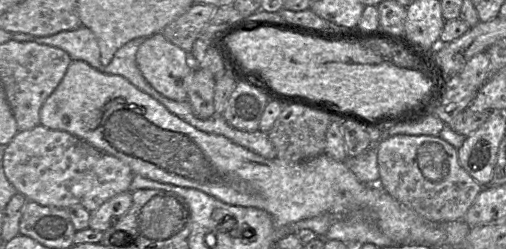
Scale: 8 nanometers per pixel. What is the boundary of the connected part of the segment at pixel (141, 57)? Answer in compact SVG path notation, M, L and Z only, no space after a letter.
M162 33L143 40L136 53L136 63L146 81L160 94L177 102L187 101L189 76L195 68L189 53L168 41Z

